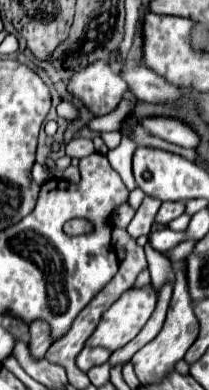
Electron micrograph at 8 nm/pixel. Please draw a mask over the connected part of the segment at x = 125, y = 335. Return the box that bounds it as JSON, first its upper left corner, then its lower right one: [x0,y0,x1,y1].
[85,285,157,351]

